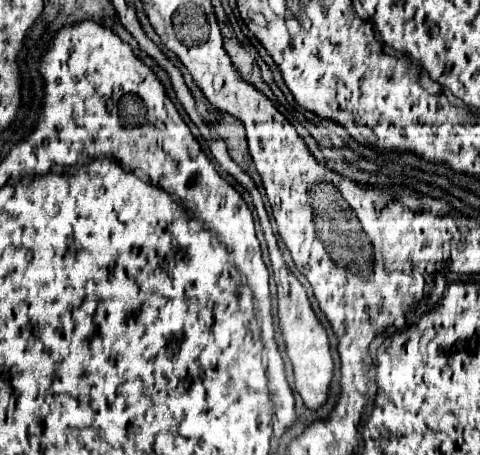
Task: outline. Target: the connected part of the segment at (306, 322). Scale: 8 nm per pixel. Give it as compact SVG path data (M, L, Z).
M194 104L186 106L186 112L190 114L190 118L194 120L196 126L200 126L202 130L202 136L204 140L208 142L210 150L212 150L212 156L216 158L216 162L228 172L232 174L252 196L252 202L254 202L254 208L258 212L258 220L260 220L260 226L264 230L264 238L266 238L266 244L268 244L268 252L270 252L270 264L272 264L272 272L274 272L274 282L276 282L276 288L278 288L278 330L282 334L282 340L286 344L286 356L294 368L294 386L296 386L296 392L302 396L304 404L312 410L320 408L324 402L326 402L326 396L328 396L328 386L330 386L330 380L332 380L332 356L330 356L330 344L328 344L328 336L326 336L326 330L322 328L322 324L318 322L318 318L314 316L314 310L308 302L308 296L306 296L306 290L304 286L298 282L298 278L286 268L284 260L282 260L282 254L280 254L280 248L276 244L276 238L274 238L274 232L272 232L272 226L270 226L270 220L268 220L268 214L266 214L266 208L264 208L264 202L262 202L262 194L258 190L258 186L254 184L254 180L236 164L232 162L232 158L228 156L226 152L226 144L222 138L212 138L210 134L210 128L208 124L204 124L196 114L194 114Z

